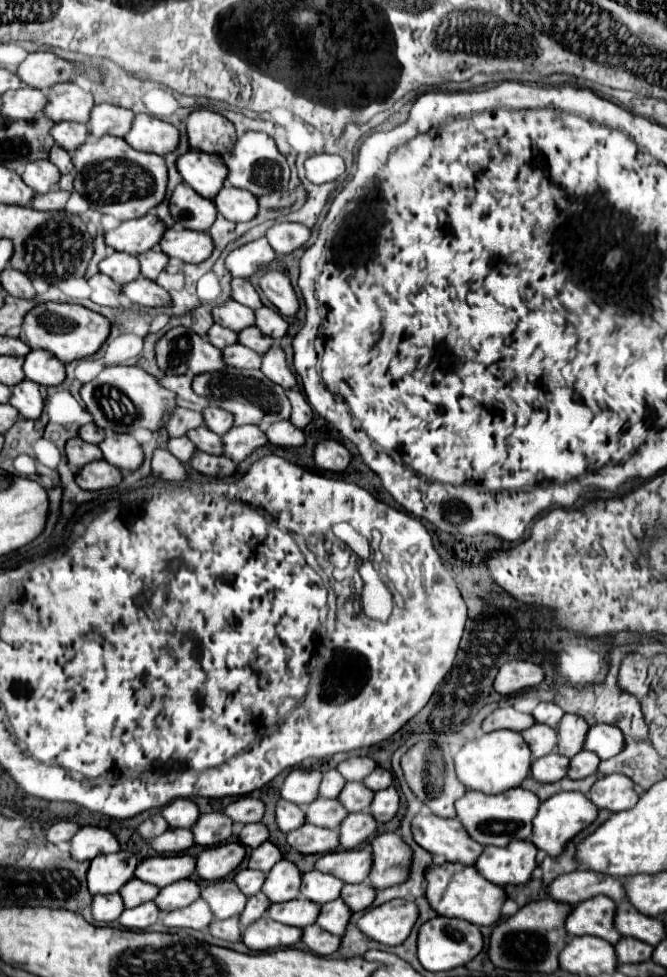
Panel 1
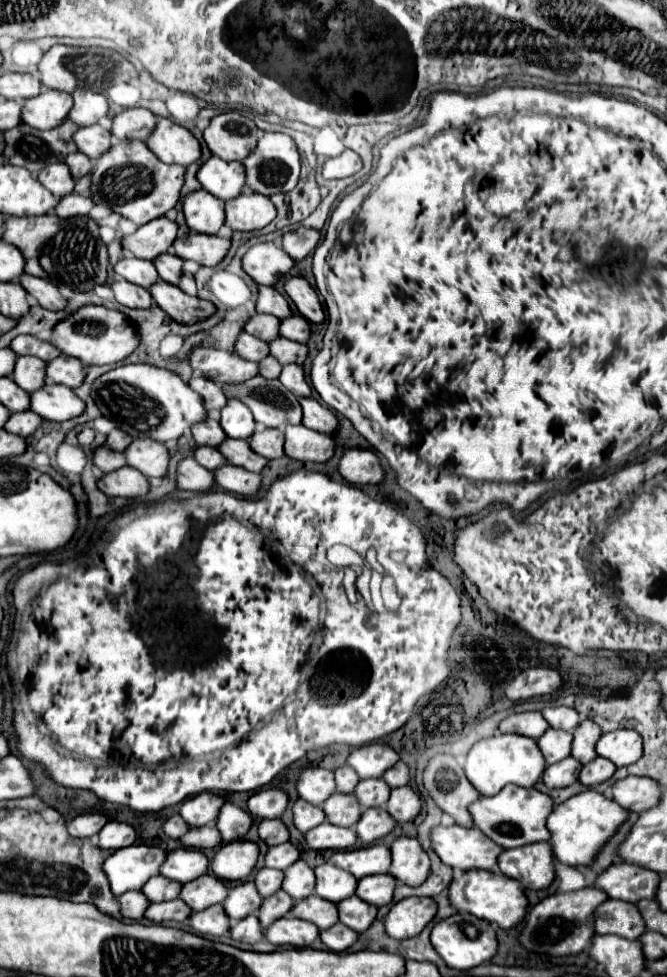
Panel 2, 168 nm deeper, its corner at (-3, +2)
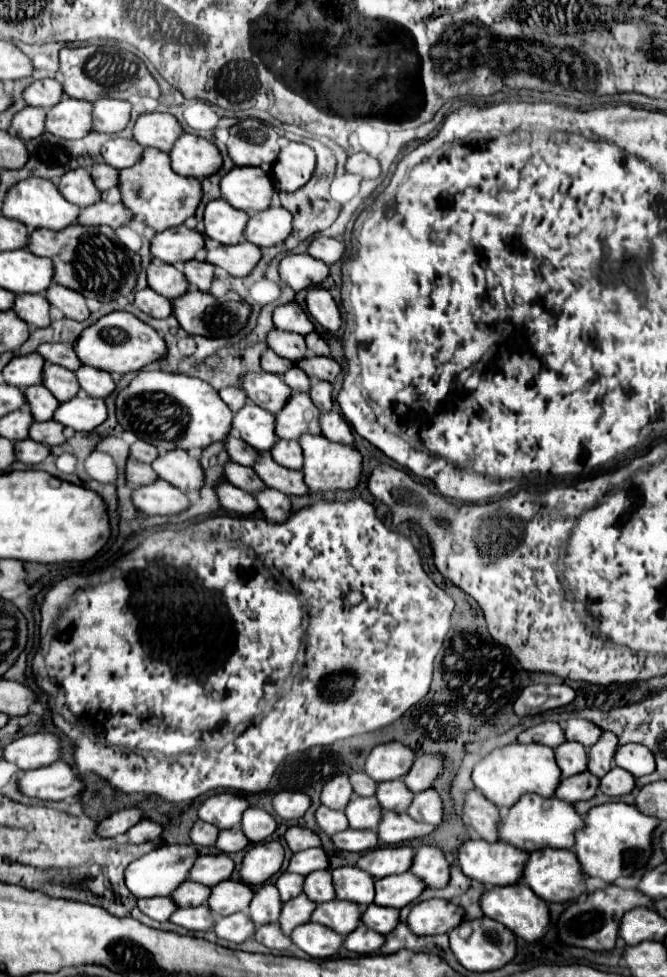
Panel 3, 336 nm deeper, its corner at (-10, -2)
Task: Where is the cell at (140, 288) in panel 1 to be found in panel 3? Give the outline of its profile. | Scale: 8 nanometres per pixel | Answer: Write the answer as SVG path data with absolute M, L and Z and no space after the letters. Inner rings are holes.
M189 290L187 294L175 298L173 314L179 320L181 328L191 336L199 334L199 336L207 336L207 338L229 338L245 328L249 314L251 314L251 306L235 292L229 292L223 298L215 298L207 292Z

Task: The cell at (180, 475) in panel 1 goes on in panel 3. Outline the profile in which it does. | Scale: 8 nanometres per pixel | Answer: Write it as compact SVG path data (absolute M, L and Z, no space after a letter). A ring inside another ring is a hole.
M223 482L217 486L217 494L219 494L219 502L225 510L241 514L241 516L255 516L259 512L259 504L255 504L253 494L235 488L229 482Z

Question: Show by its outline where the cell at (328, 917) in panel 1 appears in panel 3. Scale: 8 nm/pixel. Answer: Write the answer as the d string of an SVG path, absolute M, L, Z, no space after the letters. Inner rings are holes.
M369 904L367 910L363 912L361 920L371 930L375 930L379 934L387 934L399 922L399 910L395 910L395 908L383 908L383 906L377 906L377 904Z

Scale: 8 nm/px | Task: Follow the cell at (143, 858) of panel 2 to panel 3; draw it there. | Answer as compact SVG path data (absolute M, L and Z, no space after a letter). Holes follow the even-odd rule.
M173 844L173 846L159 846L157 850L145 854L143 858L137 858L135 862L129 864L125 870L125 882L127 888L133 892L137 898L153 898L153 896L171 896L175 888L189 878L191 864L195 864L197 848L191 844Z

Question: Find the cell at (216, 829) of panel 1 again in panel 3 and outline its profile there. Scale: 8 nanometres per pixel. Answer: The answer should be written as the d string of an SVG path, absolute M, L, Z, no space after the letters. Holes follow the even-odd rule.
M249 808L243 814L241 830L253 844L257 844L257 842L263 842L265 838L269 838L277 830L277 820L275 820L275 816L271 816L269 812L265 812L261 808Z

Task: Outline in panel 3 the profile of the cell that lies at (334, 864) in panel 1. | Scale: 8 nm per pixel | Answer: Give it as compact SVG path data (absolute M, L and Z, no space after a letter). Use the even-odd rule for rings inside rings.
M385 846L361 854L357 866L379 880L381 876L407 872L411 868L411 856L415 856L415 850L409 846Z

